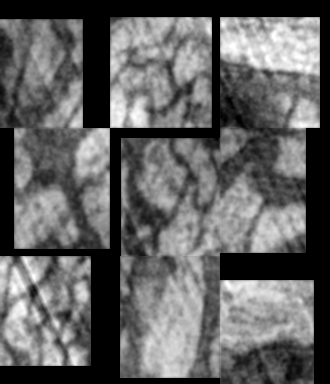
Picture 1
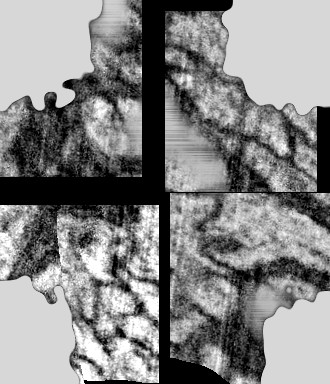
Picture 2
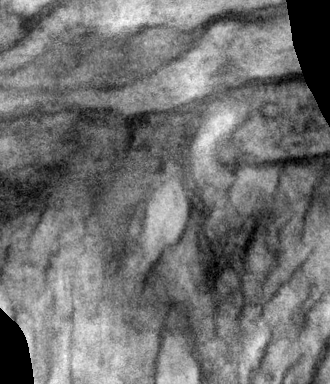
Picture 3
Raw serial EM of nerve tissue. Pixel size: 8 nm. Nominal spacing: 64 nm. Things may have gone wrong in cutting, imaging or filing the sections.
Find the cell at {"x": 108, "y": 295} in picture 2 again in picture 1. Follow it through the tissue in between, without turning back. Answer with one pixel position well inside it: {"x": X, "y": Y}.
{"x": 158, "y": 80}

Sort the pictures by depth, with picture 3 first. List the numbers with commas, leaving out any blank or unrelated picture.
3, 1, 2

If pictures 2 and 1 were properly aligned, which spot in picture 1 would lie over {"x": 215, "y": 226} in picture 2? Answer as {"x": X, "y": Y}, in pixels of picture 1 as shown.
{"x": 54, "y": 237}

